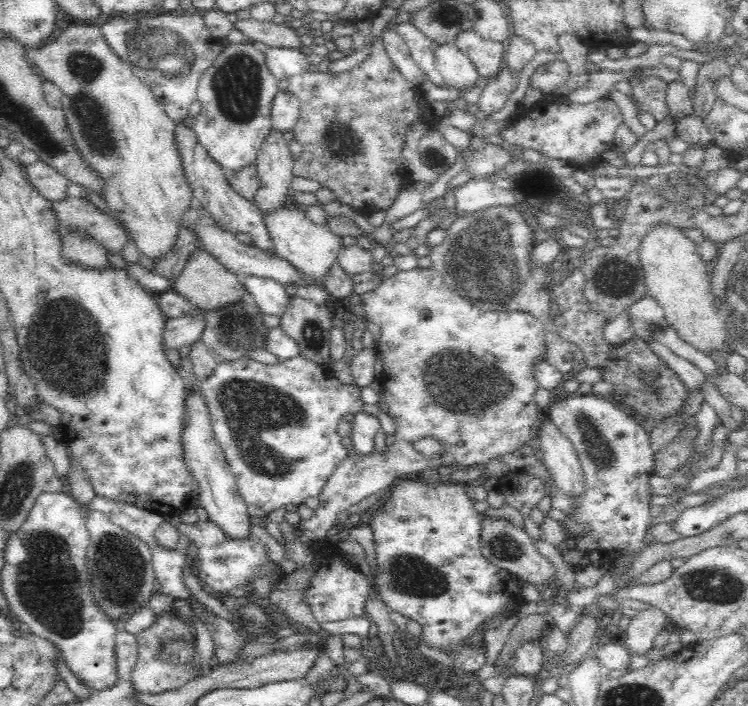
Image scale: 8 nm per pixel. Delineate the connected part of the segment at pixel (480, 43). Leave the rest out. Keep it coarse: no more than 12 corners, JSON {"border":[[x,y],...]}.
{"border":[[474,29],[454,42],[470,57],[481,82],[500,72],[504,43]]}

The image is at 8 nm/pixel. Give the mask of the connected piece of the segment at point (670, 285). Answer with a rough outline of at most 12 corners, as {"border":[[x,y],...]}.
{"border":[[684,228],[642,238],[648,293],[670,327],[706,352],[724,346],[711,273]]}

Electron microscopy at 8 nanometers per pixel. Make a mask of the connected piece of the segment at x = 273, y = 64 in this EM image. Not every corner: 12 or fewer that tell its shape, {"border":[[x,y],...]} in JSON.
{"border":[[268,47],[265,57],[277,78],[310,68],[300,49]]}

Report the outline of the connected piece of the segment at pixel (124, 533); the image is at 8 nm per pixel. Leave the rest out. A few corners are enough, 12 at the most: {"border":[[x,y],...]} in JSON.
{"border":[[90,513],[92,601],[120,625],[156,593],[152,549]]}

